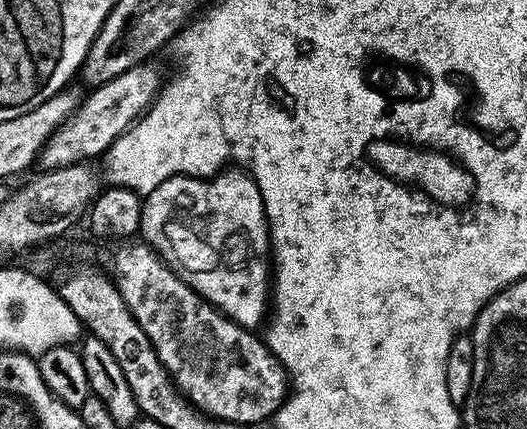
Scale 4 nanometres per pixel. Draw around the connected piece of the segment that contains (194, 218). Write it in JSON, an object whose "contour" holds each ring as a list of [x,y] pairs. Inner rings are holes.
{"contour":[[[224,169],[218,175],[209,179],[194,179],[192,175],[174,175],[171,179],[161,181],[161,185],[157,185],[157,189],[153,189],[143,199],[143,212],[141,213],[138,234],[179,274],[180,279],[187,282],[208,303],[212,303],[219,311],[223,312],[228,319],[240,323],[245,328],[255,329],[258,328],[259,322],[262,324],[268,318],[269,300],[273,295],[271,234],[267,228],[267,214],[261,197],[261,189],[257,189],[255,180],[251,178],[246,170]]]}

